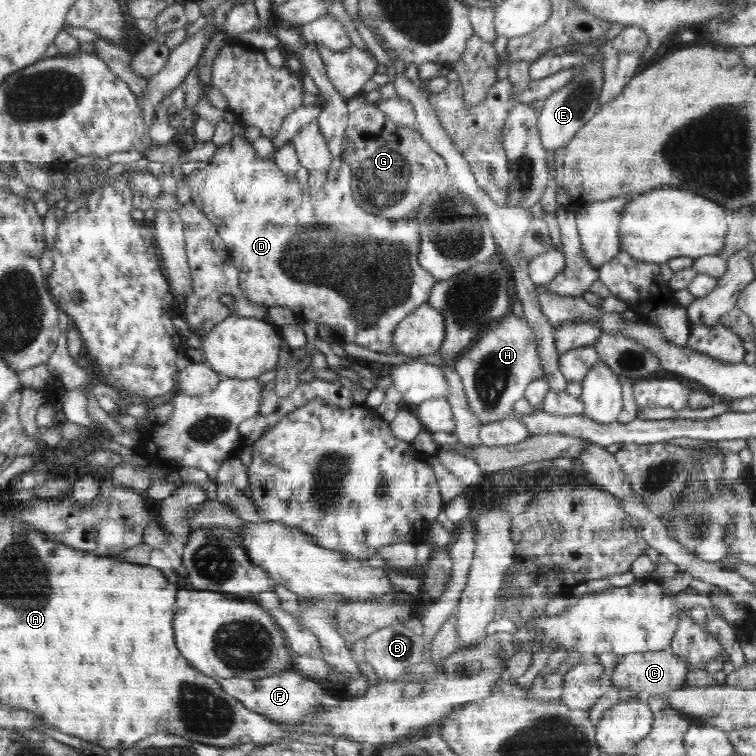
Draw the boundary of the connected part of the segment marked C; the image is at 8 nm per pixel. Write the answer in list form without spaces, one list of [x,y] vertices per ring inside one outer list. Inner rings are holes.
[[[650,650],[648,652],[636,652],[619,657],[611,673],[611,681],[623,692],[640,693],[640,697],[664,695],[673,692],[684,685],[685,676],[690,666],[687,662],[667,650]]]

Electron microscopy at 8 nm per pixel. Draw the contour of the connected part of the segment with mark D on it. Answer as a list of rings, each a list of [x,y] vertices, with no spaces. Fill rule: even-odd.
[[[235,136],[230,142],[217,147],[214,151],[212,161],[204,169],[192,171],[185,176],[189,184],[190,200],[198,205],[204,212],[204,215],[216,226],[219,237],[225,242],[226,248],[233,259],[233,263],[238,267],[240,289],[242,294],[251,302],[266,307],[287,306],[293,310],[301,320],[313,320],[317,324],[328,324],[332,328],[335,337],[354,342],[362,348],[368,348],[372,352],[382,352],[382,354],[398,354],[398,349],[392,343],[392,334],[396,326],[400,324],[409,314],[412,314],[421,304],[429,300],[430,293],[435,278],[427,270],[424,270],[418,262],[420,237],[418,234],[418,223],[416,216],[412,213],[407,218],[396,221],[376,217],[370,210],[364,210],[364,207],[358,206],[353,199],[351,191],[351,170],[348,164],[342,161],[339,167],[332,166],[328,172],[327,180],[321,189],[315,193],[308,194],[299,189],[296,176],[284,174],[277,166],[274,158],[262,160],[257,157],[254,147],[242,136]]]

